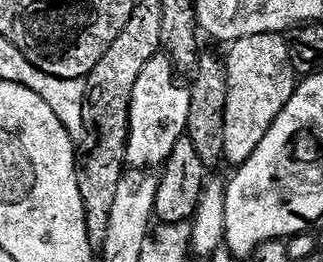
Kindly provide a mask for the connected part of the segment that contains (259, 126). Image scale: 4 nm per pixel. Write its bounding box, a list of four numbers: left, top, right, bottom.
[225,34,299,168]

